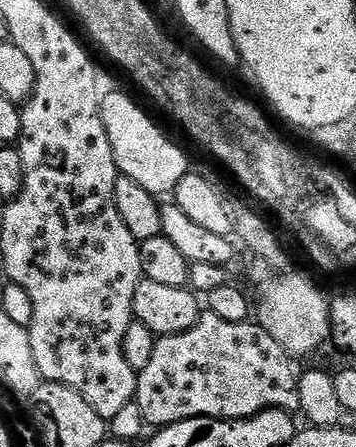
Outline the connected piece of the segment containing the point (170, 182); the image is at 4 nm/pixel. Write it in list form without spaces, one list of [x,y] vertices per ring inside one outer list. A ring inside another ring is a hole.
[[[111,91],[108,95],[106,92],[99,104],[99,115],[103,119],[119,174],[137,181],[137,185],[149,189],[153,196],[170,196],[175,186],[189,174],[186,153],[123,91]]]

